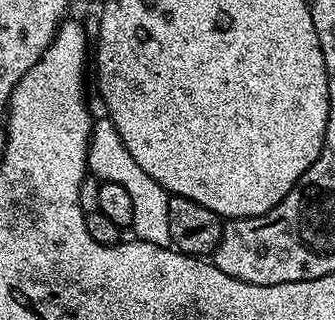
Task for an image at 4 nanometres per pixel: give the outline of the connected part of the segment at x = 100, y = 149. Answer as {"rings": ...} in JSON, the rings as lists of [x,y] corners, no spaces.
{"rings":[[[104,115],[101,118],[100,120],[97,118],[91,126],[90,147],[87,151],[87,168],[91,176],[99,182],[121,185],[131,195],[133,225],[130,229],[135,238],[157,247],[169,246],[171,241],[168,212],[170,193],[160,186],[158,181],[149,177],[148,173],[145,173],[144,169],[141,169],[140,165],[133,160],[128,149],[124,148],[120,133],[116,132],[114,122],[109,116]]]}

